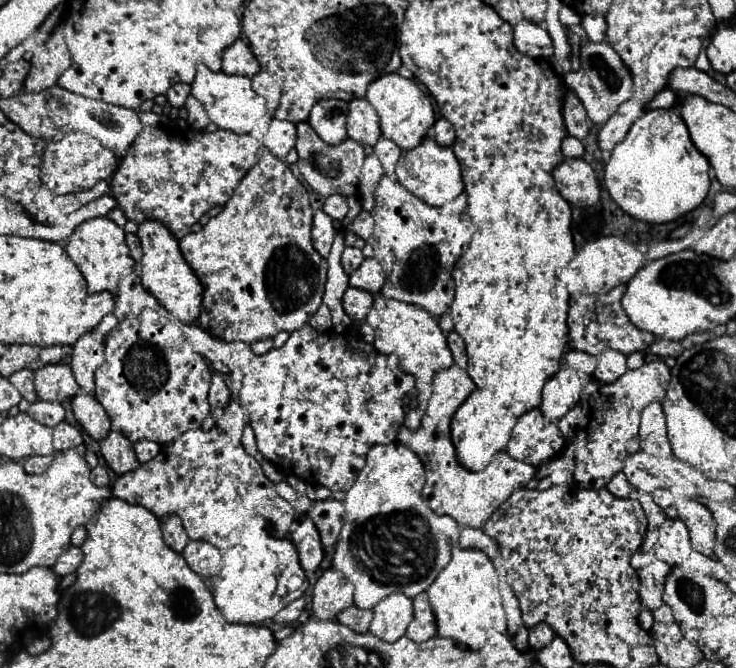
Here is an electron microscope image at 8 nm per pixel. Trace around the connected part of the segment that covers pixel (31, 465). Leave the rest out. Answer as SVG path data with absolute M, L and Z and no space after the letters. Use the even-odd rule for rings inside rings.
M33 455L33 457L27 457L21 461L21 467L25 469L25 473L29 475L35 475L35 473L43 473L51 463L51 457L39 457L39 455Z

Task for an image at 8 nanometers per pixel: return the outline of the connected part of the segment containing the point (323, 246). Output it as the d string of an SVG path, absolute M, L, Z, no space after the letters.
M317 211L313 215L313 247L321 257L327 257L335 241L335 225L329 215Z

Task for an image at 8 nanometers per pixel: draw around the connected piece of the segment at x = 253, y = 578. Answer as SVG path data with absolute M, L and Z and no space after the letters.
M261 517L249 521L241 533L239 545L223 555L223 567L213 579L213 585L215 603L223 611L223 617L231 623L245 625L261 625L263 621L273 619L285 605L303 597L309 587L291 541L267 535Z

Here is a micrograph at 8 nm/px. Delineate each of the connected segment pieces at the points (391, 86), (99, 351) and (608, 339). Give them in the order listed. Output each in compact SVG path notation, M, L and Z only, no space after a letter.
M397 71L385 73L377 79L373 79L367 87L365 97L375 107L377 115L381 117L381 133L387 139L395 141L401 149L415 147L436 121L433 97L421 87L416 79L403 77Z
M107 313L93 329L75 341L71 353L71 369L83 391L93 391L93 373L105 361L103 339L117 323L119 319L113 313Z
M617 285L603 295L575 295L569 301L569 349L583 351L589 355L601 355L607 349L615 349L629 357L631 353L645 351L645 339L647 339L647 347L655 341L655 335L637 329L627 319L621 307L623 291L625 285Z

